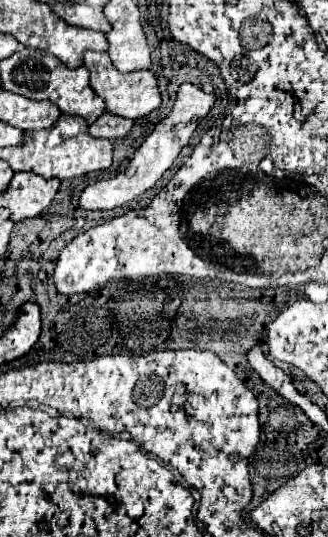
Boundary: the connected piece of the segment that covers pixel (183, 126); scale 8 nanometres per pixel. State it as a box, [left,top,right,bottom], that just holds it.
[80,82,216,210]

